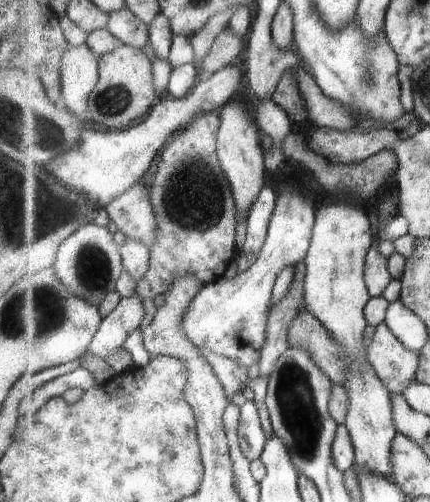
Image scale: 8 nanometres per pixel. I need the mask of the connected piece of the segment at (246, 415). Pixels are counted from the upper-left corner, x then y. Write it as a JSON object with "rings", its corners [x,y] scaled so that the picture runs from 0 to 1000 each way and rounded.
{"rings":[[[577,797],[560,811],[558,884],[581,920],[607,916],[626,878],[595,807],[591,797]]]}

